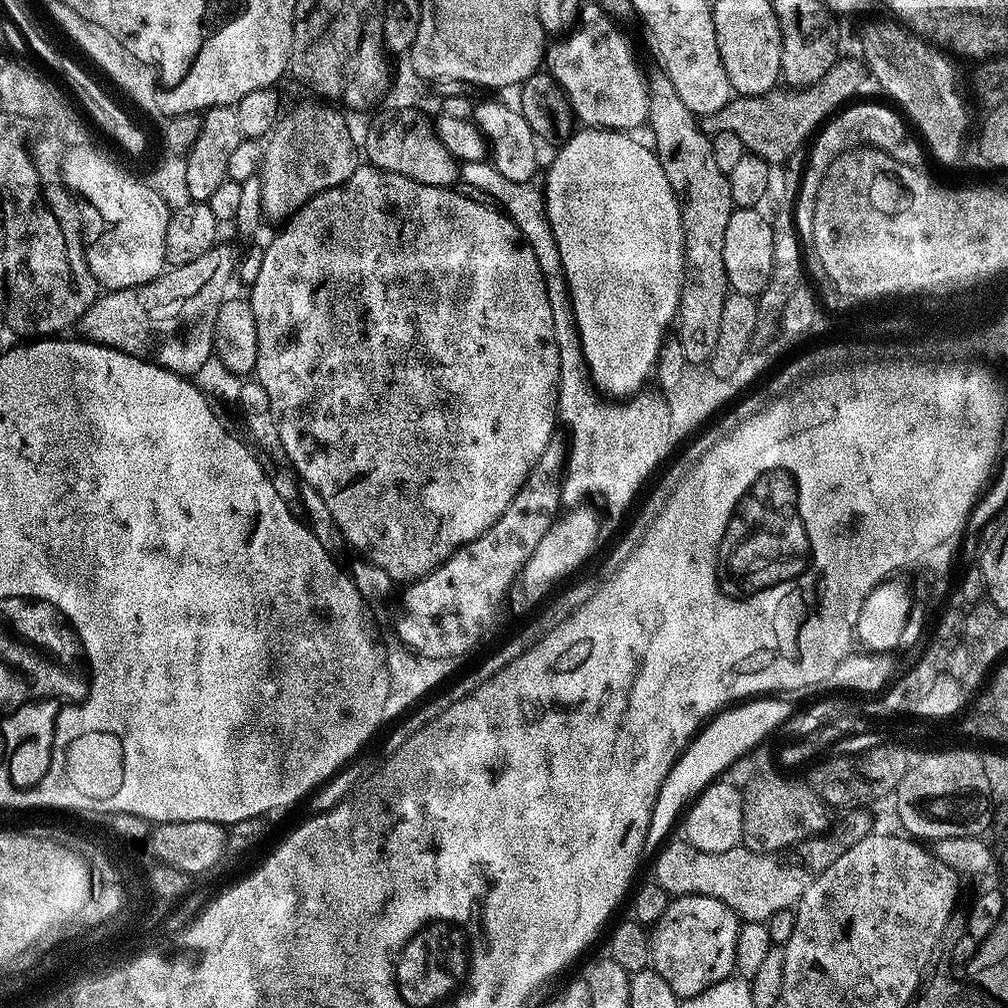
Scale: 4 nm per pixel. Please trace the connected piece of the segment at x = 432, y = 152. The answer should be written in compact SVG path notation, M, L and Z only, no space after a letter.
M416 110L401 111L384 125L376 124L364 136L364 156L369 165L380 172L398 174L426 186L449 187L453 183L458 161L436 139L433 129Z

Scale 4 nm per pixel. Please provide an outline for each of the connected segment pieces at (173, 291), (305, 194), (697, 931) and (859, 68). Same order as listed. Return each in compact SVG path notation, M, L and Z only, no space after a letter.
M224 242L217 243L215 248L206 250L202 258L194 258L194 262L186 262L169 267L156 280L142 286L123 288L117 292L111 290L97 295L96 300L82 314L78 332L83 339L107 348L116 348L120 352L130 354L134 358L150 360L180 376L191 377L202 370L202 362L206 362L214 354L214 328L219 307L229 295L228 283L236 272L236 252Z
M324 104L321 105L300 108L297 110L295 118L288 118L286 120L284 118L273 129L265 145L260 177L263 182L263 212L267 219L277 220L277 222L288 219L310 197L316 196L318 193L322 193L327 189L341 187L349 180L358 167L358 161L354 158L354 152L350 142L350 132L343 116L330 109L333 107Z
M677 896L669 903L666 914L662 914L662 918L657 920L650 932L650 964L656 969L658 974L662 974L662 978L666 978L666 982L670 982L670 990L674 990L674 994L678 998L687 998L697 996L706 991L710 986L714 986L718 982L729 979L736 972L736 951L738 950L738 942L740 941L741 919L736 915L734 910L730 910L730 906L726 906L726 902L722 902L718 898L710 898L709 896Z
M837 59L831 68L813 84L803 86L777 86L761 96L736 96L722 110L699 119L700 129L710 138L726 132L734 134L751 155L768 165L781 162L788 152L809 138L839 109L860 92L866 80L866 68L859 59Z

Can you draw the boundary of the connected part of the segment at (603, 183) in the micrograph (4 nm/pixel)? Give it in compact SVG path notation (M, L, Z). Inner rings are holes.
M587 126L581 127L579 130L573 131L567 137L568 140L556 152L556 157L552 160L552 165L548 168L548 173L544 176L544 184L542 183L542 205L544 208L544 217L548 220L548 225L554 236L556 249L558 250L558 258L560 265L564 271L564 284L568 288L568 303L572 306L572 320L576 324L576 336L580 339L580 353L583 356L583 367L586 369L587 375L590 377L591 383L596 384L608 396L626 396L622 398L632 398L636 391L647 382L648 378L653 375L657 360L659 358L660 348L663 346L666 337L669 335L668 327L673 327L674 321L677 319L680 310L680 295L684 289L684 277L686 275L686 261L684 258L684 227L682 226L682 218L680 217L680 204L676 200L674 190L670 186L670 178L666 178L666 170L662 170L662 166L658 162L655 151L647 143L639 144L635 140L635 135L629 134L624 130L613 130L611 128L590 128Z

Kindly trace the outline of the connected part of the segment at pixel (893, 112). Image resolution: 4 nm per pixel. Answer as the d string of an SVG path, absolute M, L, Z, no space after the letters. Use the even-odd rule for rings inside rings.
M852 102L841 107L815 133L814 139L807 149L806 163L802 168L799 192L796 194L794 207L796 235L798 235L801 245L811 245L814 234L814 206L818 198L818 190L822 186L830 166L842 154L854 152L857 148L874 148L876 151L884 152L890 158L894 158L894 162L902 162L902 166L919 169L925 167L925 149L922 147L921 141L914 135L909 121L895 107L889 106L887 103L884 103L885 105L856 103L860 102Z

